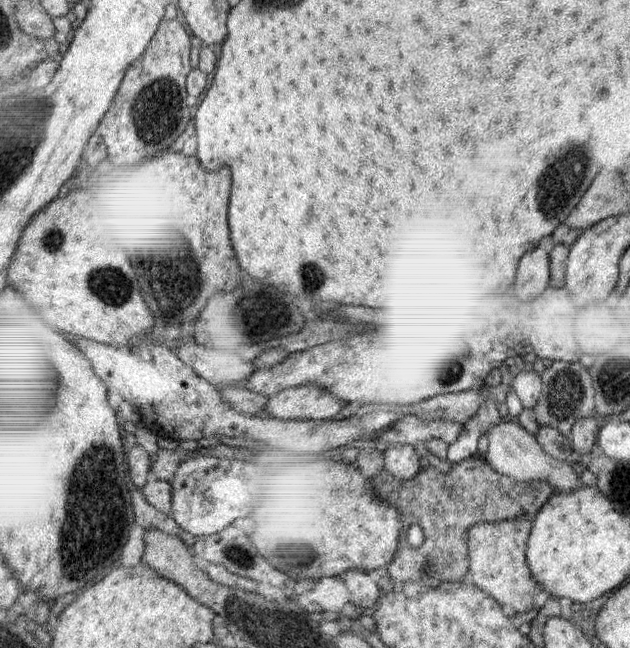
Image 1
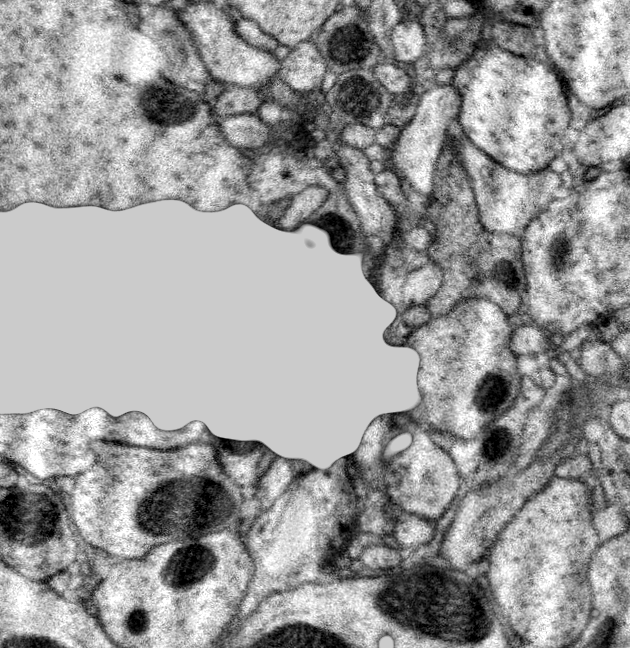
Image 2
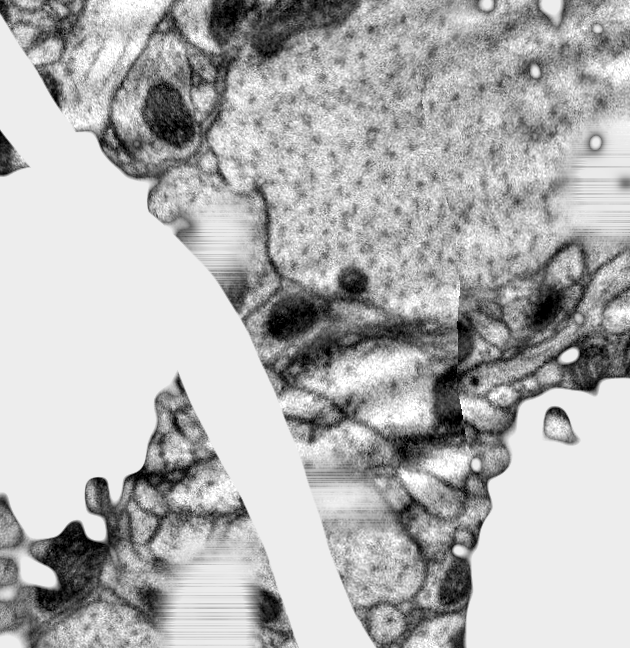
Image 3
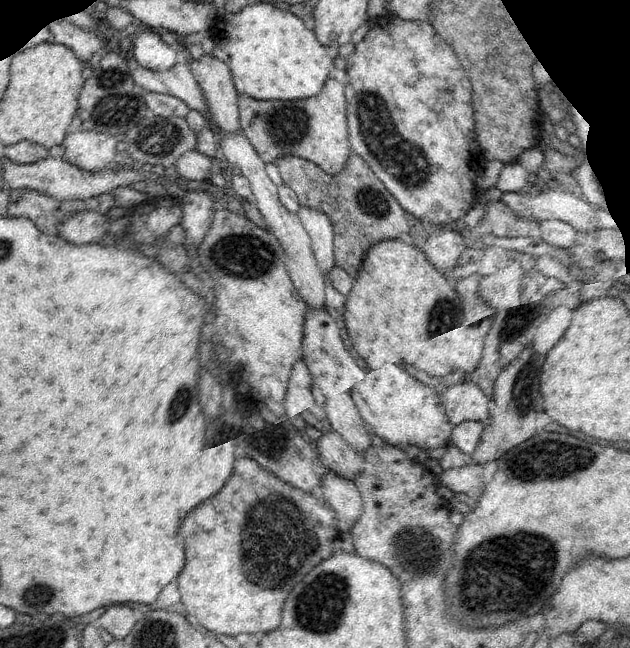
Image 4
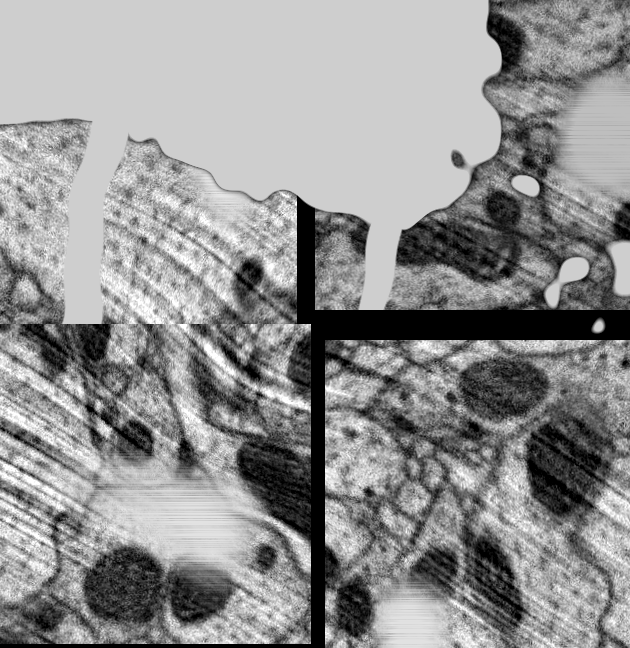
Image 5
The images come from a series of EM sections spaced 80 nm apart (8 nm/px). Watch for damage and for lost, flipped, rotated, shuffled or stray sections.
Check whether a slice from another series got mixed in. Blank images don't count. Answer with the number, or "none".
none

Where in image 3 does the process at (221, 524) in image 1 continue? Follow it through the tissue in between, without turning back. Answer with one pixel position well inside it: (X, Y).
(183, 538)

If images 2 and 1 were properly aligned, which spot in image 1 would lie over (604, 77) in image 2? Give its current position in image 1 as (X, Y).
(622, 631)

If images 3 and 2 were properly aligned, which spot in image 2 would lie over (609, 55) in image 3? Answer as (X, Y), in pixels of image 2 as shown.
(70, 76)

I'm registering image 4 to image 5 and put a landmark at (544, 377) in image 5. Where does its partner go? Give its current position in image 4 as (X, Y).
(426, 586)

